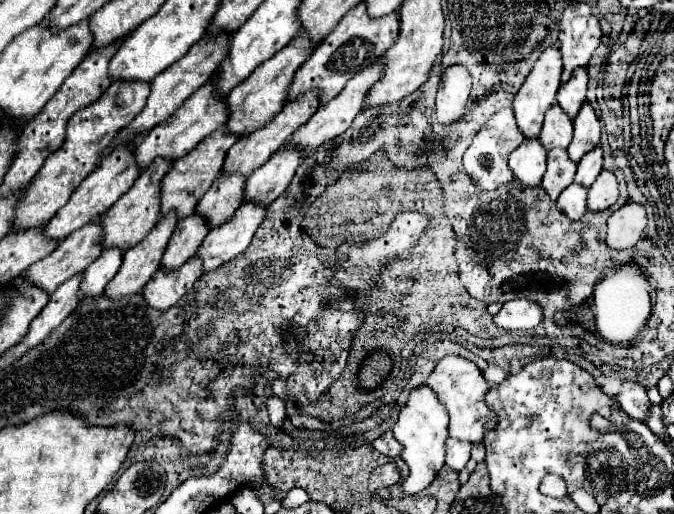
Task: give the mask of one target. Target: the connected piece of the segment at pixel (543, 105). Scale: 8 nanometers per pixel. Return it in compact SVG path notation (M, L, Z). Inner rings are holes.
M550 45L542 51L540 59L534 63L532 71L528 73L524 85L520 87L520 91L514 97L514 113L516 113L516 123L520 127L520 131L524 133L524 137L532 139L540 135L540 127L544 121L544 113L548 111L548 107L552 105L552 99L556 99L558 87L560 87L560 73L562 73L562 57L556 45Z

